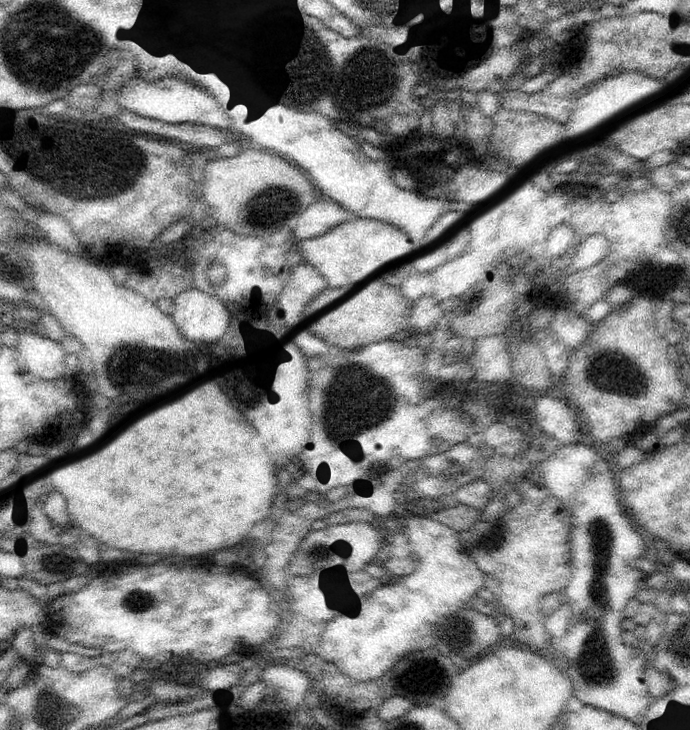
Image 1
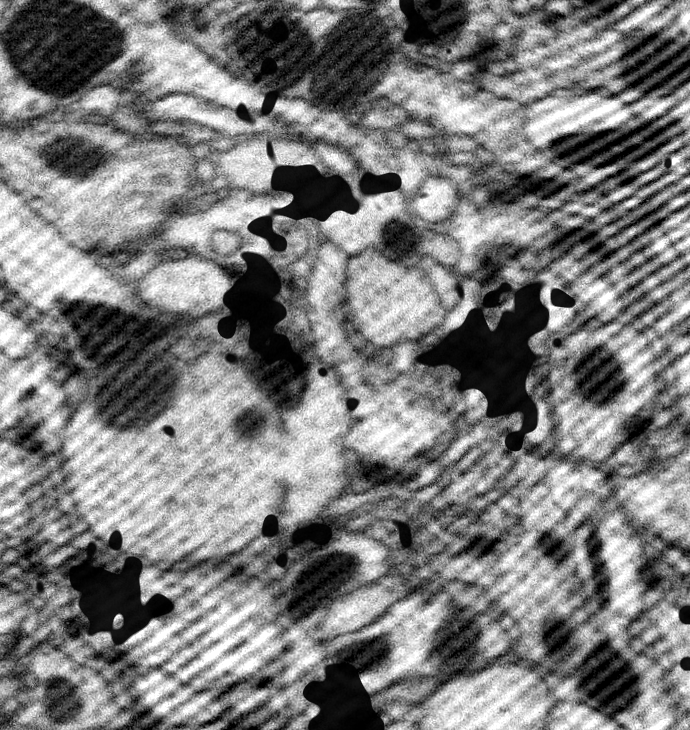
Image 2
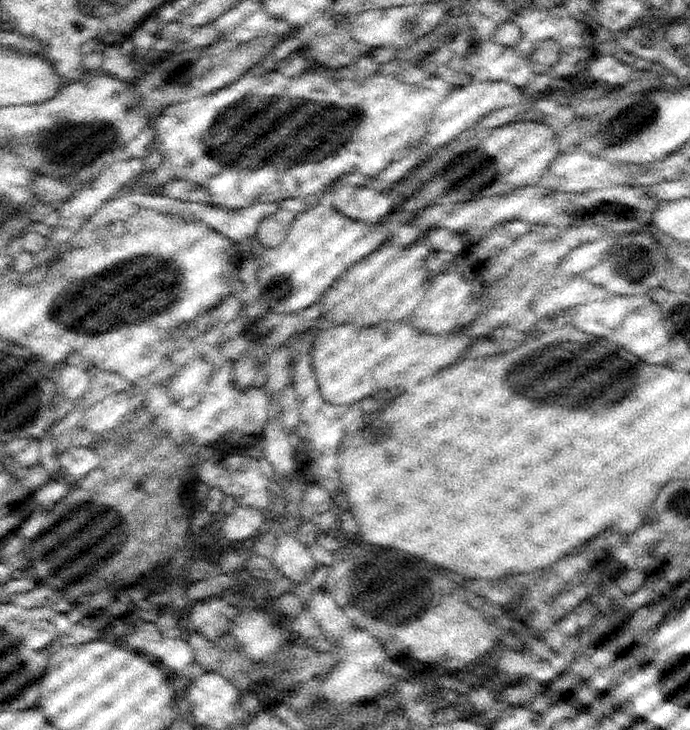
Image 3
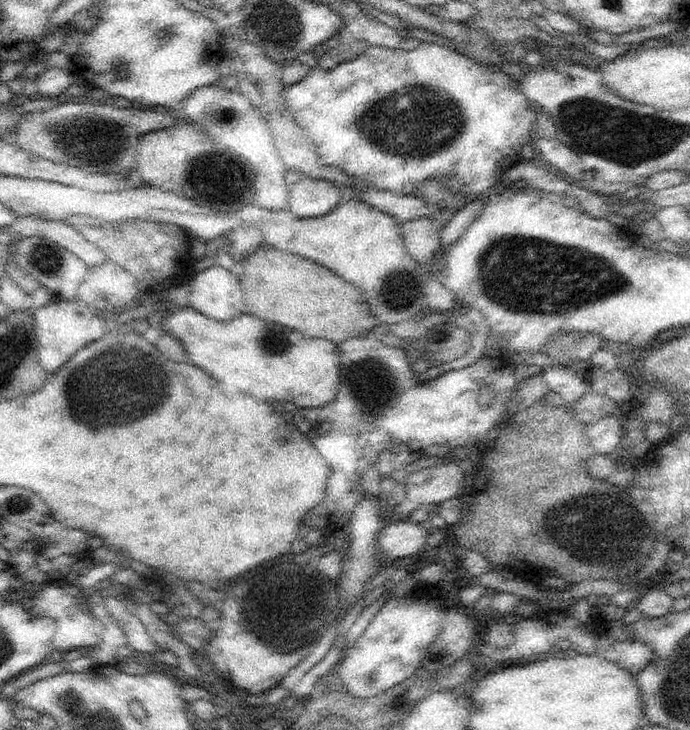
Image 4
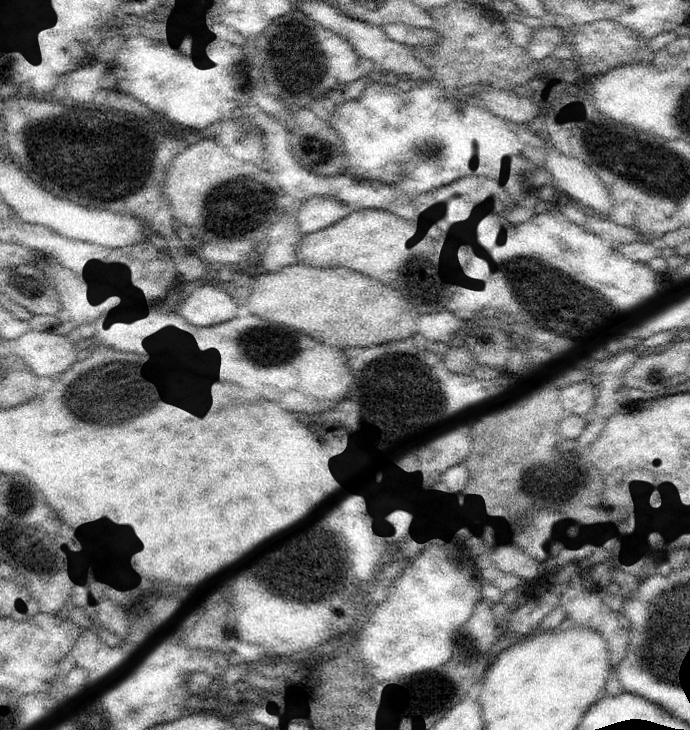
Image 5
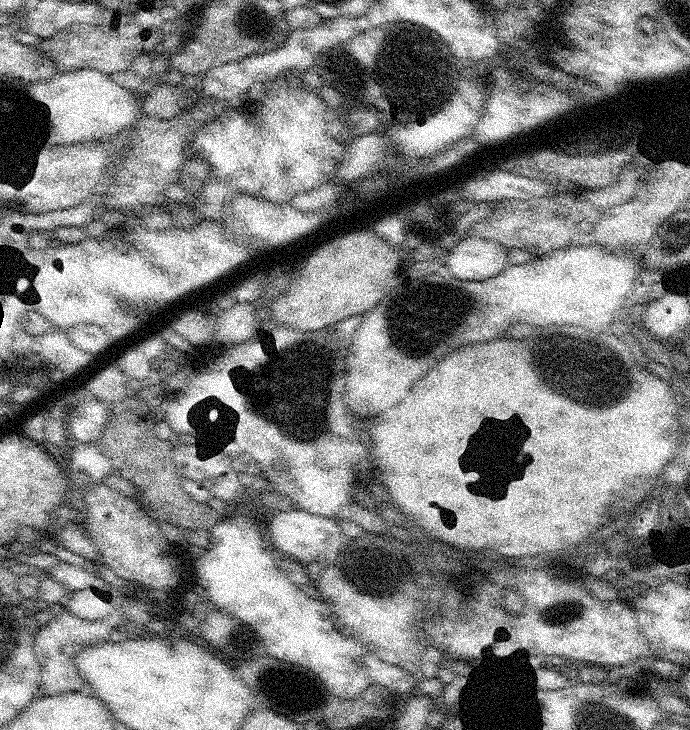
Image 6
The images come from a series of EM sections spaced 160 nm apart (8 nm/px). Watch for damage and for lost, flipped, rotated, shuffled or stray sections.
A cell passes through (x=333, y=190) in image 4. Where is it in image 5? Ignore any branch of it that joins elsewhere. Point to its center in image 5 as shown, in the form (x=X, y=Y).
(x=316, y=213)

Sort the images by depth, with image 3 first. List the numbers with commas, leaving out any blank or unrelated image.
3, 4, 5, 6, 1, 2

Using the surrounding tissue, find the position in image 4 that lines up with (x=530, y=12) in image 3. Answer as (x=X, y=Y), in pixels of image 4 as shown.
(x=135, y=17)

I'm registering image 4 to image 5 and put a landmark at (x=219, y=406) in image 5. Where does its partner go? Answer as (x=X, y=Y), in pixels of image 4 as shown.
(x=219, y=411)

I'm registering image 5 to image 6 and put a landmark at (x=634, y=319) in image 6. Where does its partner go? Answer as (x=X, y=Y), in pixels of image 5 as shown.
(x=68, y=350)

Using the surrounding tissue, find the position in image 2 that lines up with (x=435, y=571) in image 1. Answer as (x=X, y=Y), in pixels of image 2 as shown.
(x=451, y=580)

